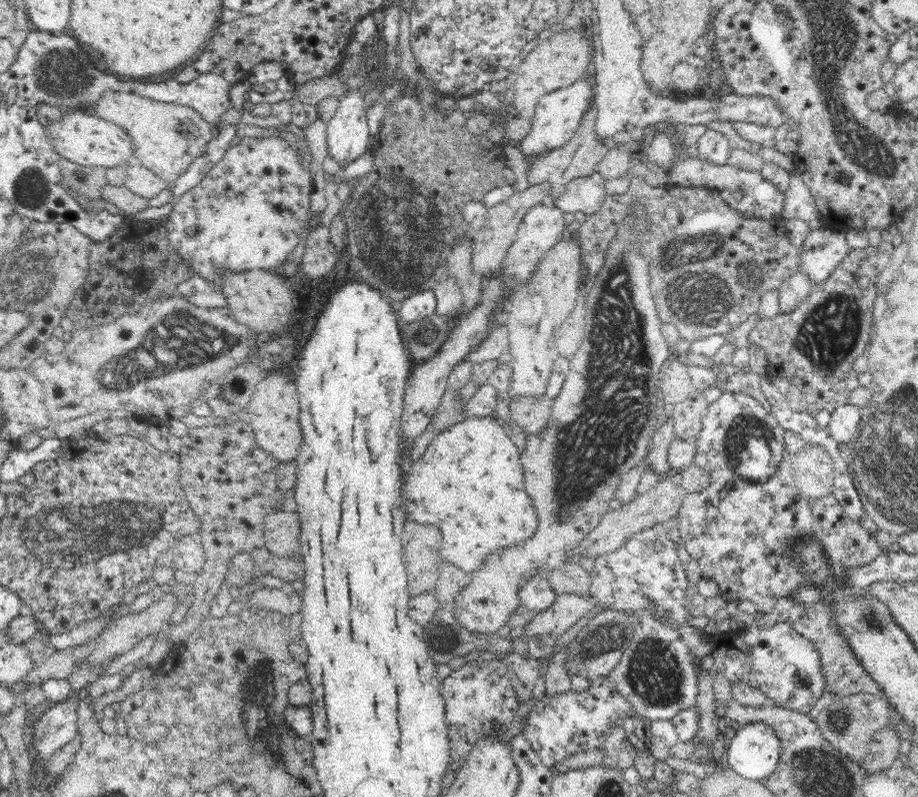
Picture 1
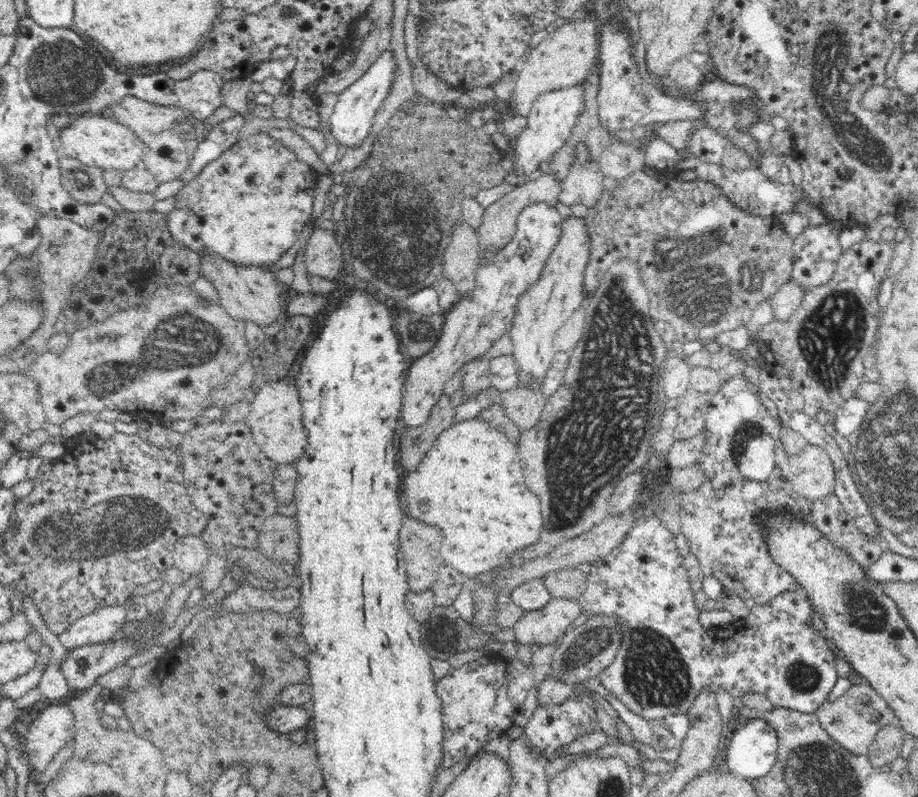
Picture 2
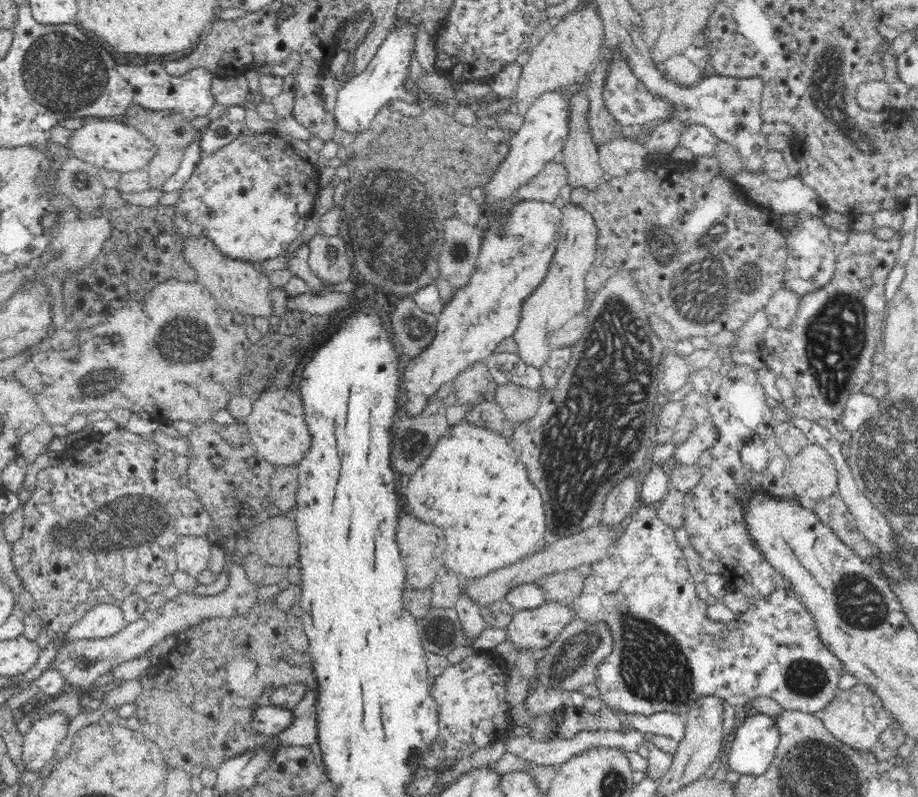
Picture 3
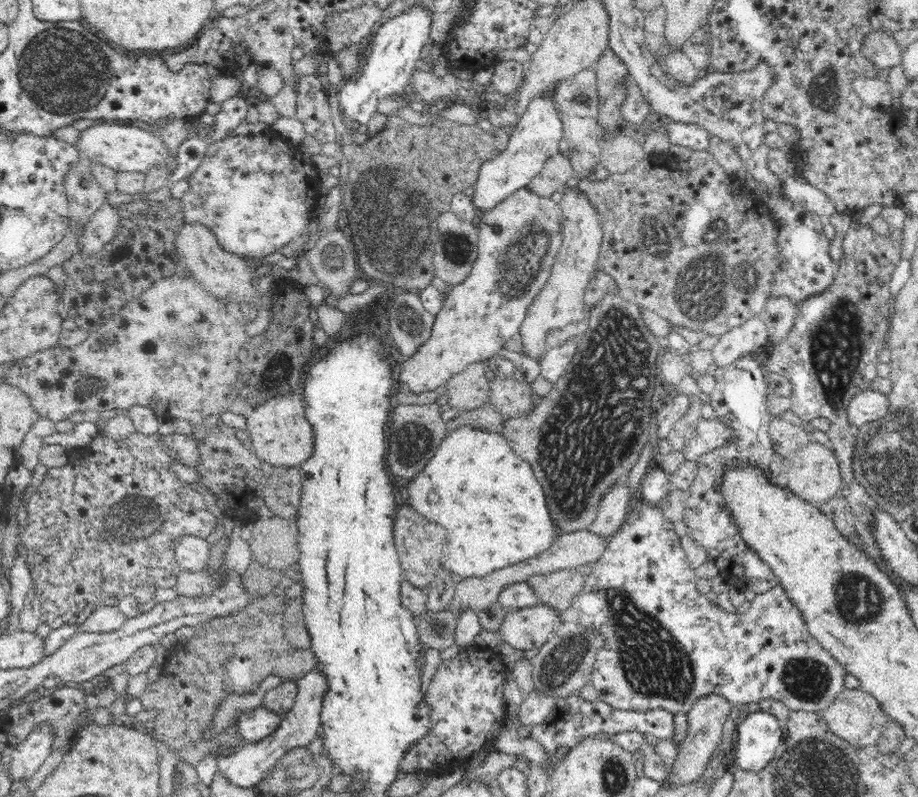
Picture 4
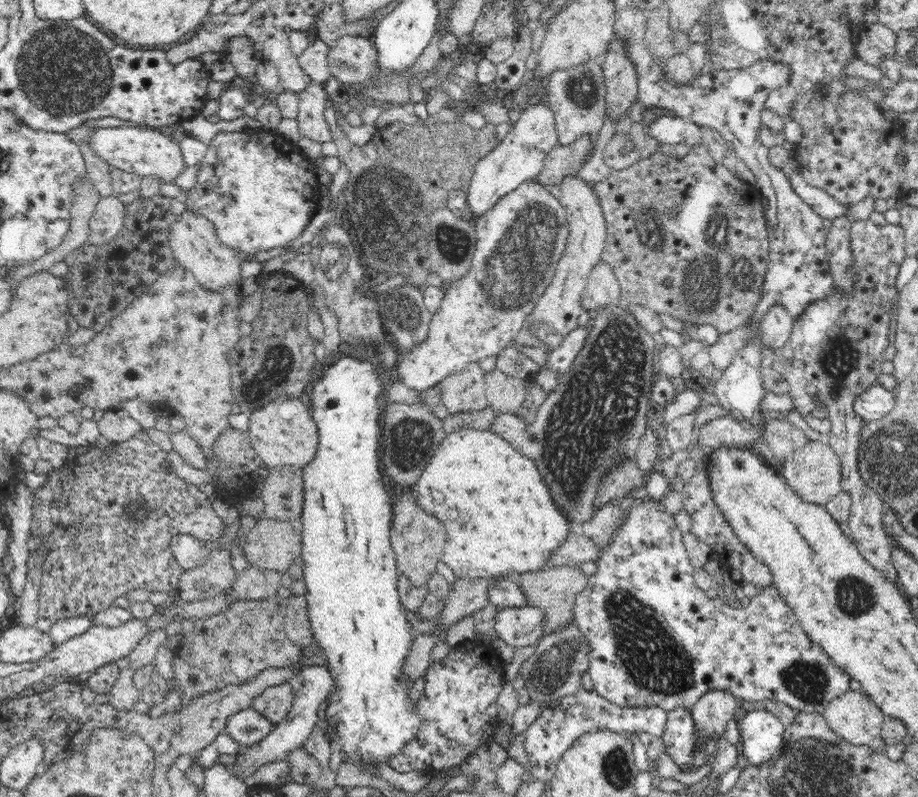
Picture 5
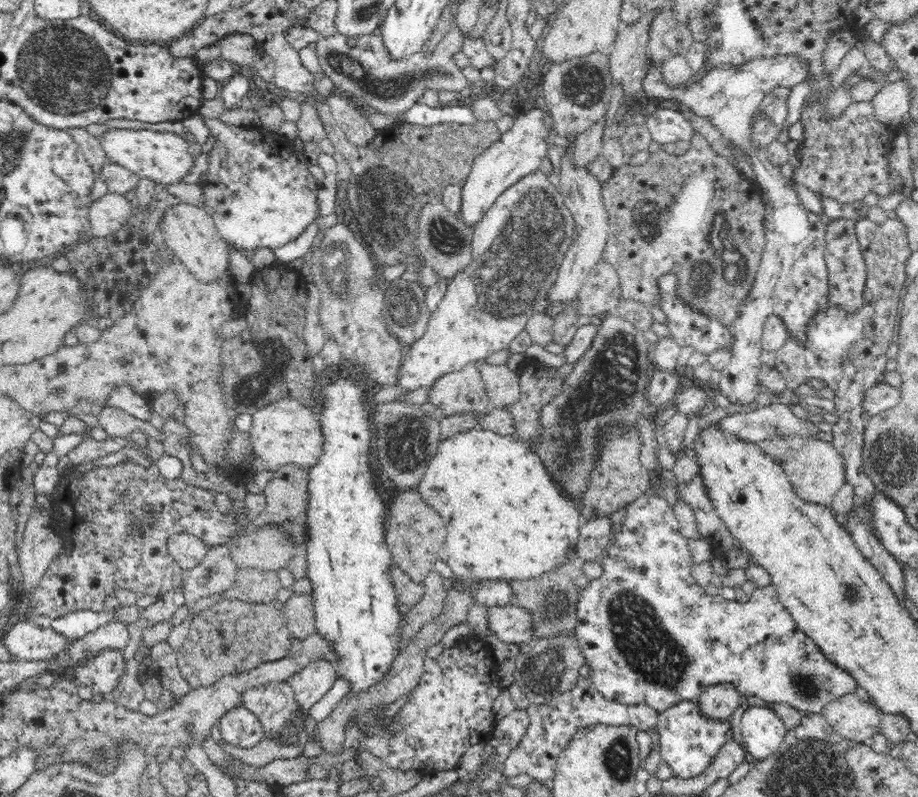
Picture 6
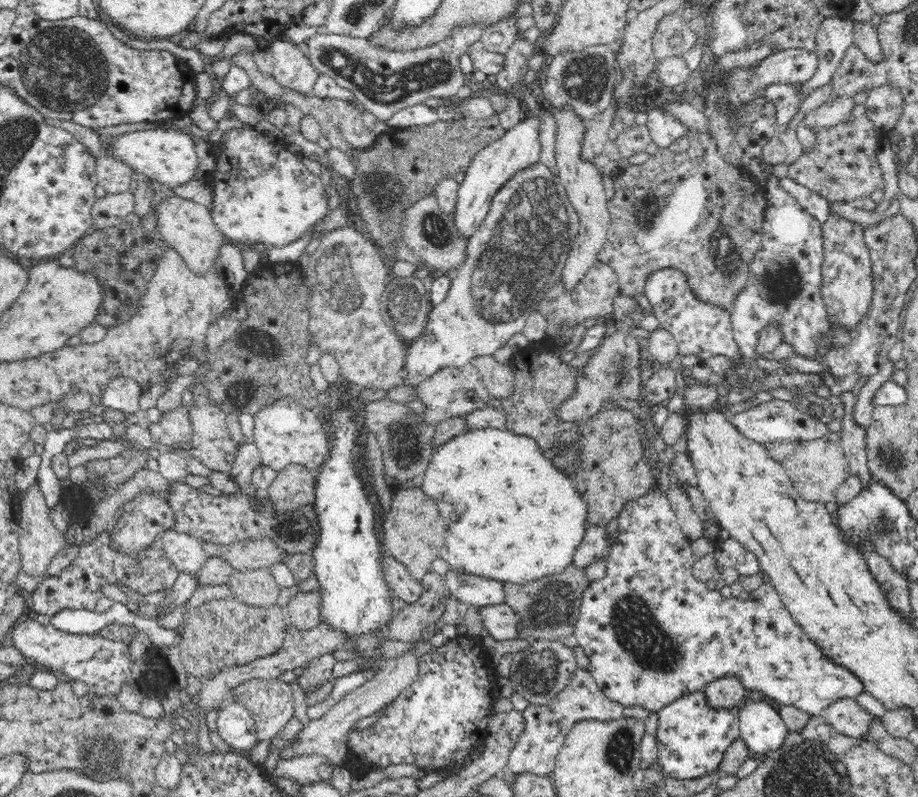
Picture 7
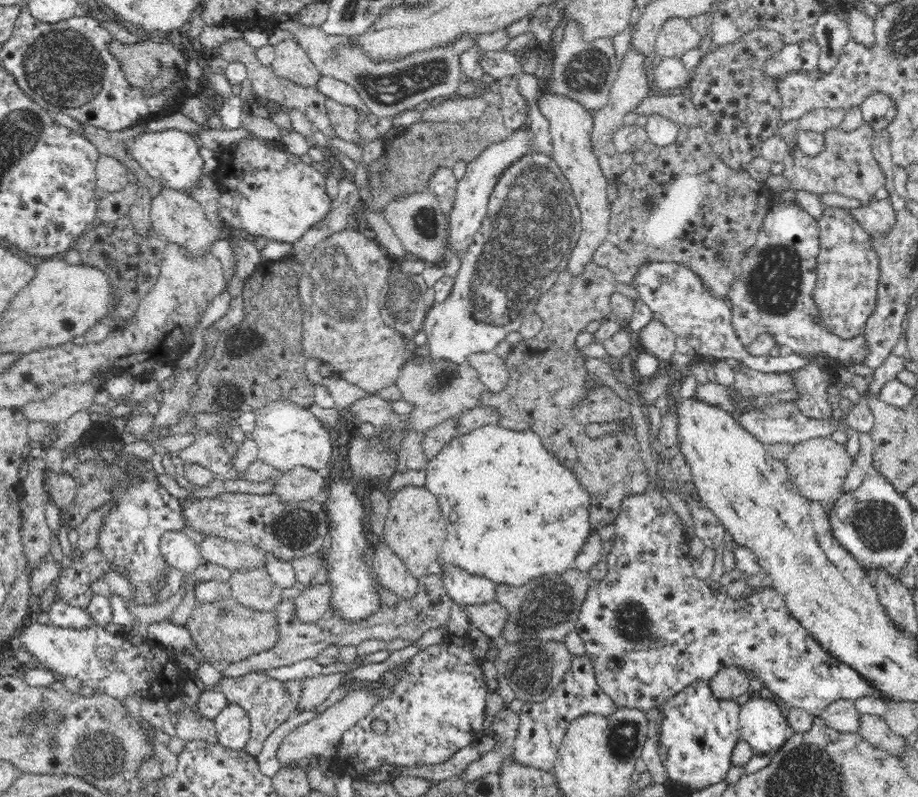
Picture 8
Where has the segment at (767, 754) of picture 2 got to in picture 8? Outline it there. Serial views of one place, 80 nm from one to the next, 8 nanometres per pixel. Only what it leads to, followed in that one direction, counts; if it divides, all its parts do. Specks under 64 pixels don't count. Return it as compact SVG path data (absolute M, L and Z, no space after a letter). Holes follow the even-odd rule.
M761 697L741 706L739 723L740 738L761 755L780 749L791 733L778 705Z

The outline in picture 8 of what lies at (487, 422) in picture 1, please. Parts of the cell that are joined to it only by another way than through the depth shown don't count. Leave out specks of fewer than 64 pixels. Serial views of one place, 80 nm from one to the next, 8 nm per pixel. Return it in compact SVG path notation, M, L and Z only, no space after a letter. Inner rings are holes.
M490 424L471 430L469 433L453 438L434 458L430 458L426 464L425 473L425 487L438 498L442 514L448 518L447 536L444 540L446 544L441 547L439 554L442 562L460 567L470 574L488 578L496 584L520 586L542 575L550 573L562 575L565 570L573 568L576 554L580 552L586 539L593 535L594 530L588 522L589 516L588 510L586 510L586 506L590 502L588 494L582 489L580 483L576 482L576 476L568 468L564 468L550 452L546 452L546 448L540 444L540 438L534 436L534 432L512 432L500 424Z

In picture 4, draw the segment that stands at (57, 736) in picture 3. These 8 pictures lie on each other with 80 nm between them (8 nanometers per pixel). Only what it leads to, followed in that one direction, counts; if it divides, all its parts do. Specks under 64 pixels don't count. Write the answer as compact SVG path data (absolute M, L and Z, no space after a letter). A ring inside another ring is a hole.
M41 722L34 727L25 740L9 750L13 781L22 780L22 778L30 779L33 774L36 774L38 768L44 764L44 760L52 754L52 744L55 738L53 731L51 724Z

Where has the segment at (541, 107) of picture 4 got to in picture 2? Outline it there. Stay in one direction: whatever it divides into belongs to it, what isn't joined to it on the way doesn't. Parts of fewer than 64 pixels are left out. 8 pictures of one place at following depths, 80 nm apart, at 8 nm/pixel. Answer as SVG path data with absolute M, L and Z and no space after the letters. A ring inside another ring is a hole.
M579 83L568 88L542 94L534 102L530 114L527 117L527 126L518 136L514 146L514 170L515 179L518 182L531 178L533 173L538 173L540 166L545 164L557 150L561 150L567 144L573 134L578 117L583 111L584 84Z

